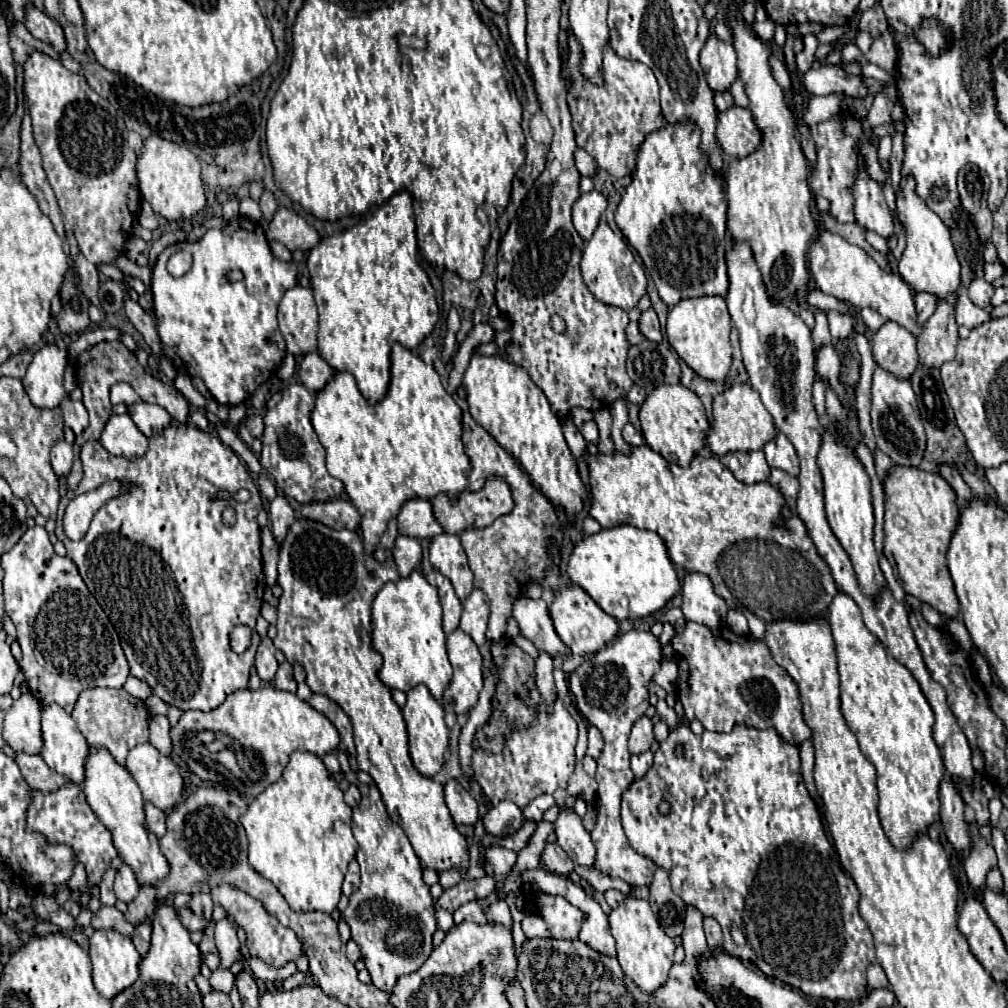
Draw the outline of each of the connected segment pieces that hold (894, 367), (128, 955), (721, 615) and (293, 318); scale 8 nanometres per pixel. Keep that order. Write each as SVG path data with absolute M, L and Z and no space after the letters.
M886 321L872 337L872 353L880 367L908 379L918 367L916 337L894 321Z
M98 929L90 937L90 959L94 965L94 985L98 993L106 999L114 999L120 991L128 989L138 979L138 965L140 965L140 953L132 945L128 937L114 929Z
M690 573L682 583L682 611L688 621L704 627L720 627L726 621L728 607L720 595L714 593L706 575Z
M292 287L286 291L278 305L278 323L286 341L286 351L292 355L306 355L308 351L316 351L316 333L318 333L318 311L314 303L314 295L310 287Z

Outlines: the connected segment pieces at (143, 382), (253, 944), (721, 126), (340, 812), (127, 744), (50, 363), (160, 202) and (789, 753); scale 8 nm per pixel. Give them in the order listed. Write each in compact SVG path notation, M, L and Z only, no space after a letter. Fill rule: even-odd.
M116 339L116 341L102 341L102 343L94 345L94 347L86 349L86 351L80 355L80 359L78 359L76 383L78 383L78 387L80 387L82 393L84 393L84 399L82 399L82 401L84 401L84 407L88 409L88 413L90 413L90 427L78 437L78 443L76 443L76 447L74 447L76 459L74 459L74 465L72 465L70 475L66 477L70 487L76 487L76 485L80 483L80 479L82 479L82 463L80 463L80 459L78 459L78 453L80 453L80 451L76 451L76 449L80 449L78 445L82 445L82 443L86 443L86 441L98 441L98 439L100 439L100 431L104 429L104 423L106 423L108 417L112 415L110 387L112 387L114 383L118 383L118 381L130 383L130 385L134 387L134 391L142 397L142 401L164 407L176 421L182 421L182 423L188 421L190 405L188 405L188 401L182 397L182 393L178 393L174 387L162 383L160 379L148 375L148 373L144 371L144 367L138 363L136 355L134 355L132 351L128 351L126 345L124 345L120 339Z
M226 883L212 889L212 899L216 905L222 905L228 911L228 917L234 919L246 931L246 937L248 937L246 945L252 957L258 957L272 967L284 967L288 961L296 961L304 953L302 941L298 939L298 935L290 927L284 927L274 915L268 915L266 907L256 897Z
M732 107L724 113L718 113L716 127L718 145L724 149L726 157L748 157L762 143L760 129L752 119L752 111L748 107Z
M294 751L282 771L280 781L270 785L250 803L248 811L240 817L240 823L244 825L250 843L250 865L278 887L278 891L284 895L284 899L294 911L332 913L336 909L342 895L344 873L348 869L348 863L356 857L358 843L350 827L352 809L344 803L342 789L318 755L312 755L308 751Z
M102 687L84 689L78 695L72 717L82 735L88 739L90 747L108 749L114 761L120 765L126 763L126 755L132 747L148 741L148 709L144 701L126 693L126 689L102 689Z
M46 343L36 351L28 371L22 379L24 389L30 401L36 407L58 407L64 391L64 369L68 363L68 353L60 349L56 343Z
M152 135L144 143L144 153L138 157L138 183L142 199L148 201L156 215L162 215L168 221L190 219L206 207L206 191L200 179L200 163L186 147L166 141L158 135Z
M680 725L670 731L666 741L660 743L660 749L654 753L654 765L644 775L644 781L646 783L632 783L632 787L622 797L622 825L624 825L626 837L628 837L630 845L640 855L652 859L652 863L656 867L664 867L664 871L668 871L672 891L676 891L676 895L682 901L686 901L686 905L694 905L702 915L714 917L720 923L722 933L724 933L722 947L726 949L726 953L730 953L742 961L752 961L768 977L774 977L786 985L802 989L808 997L856 1003L858 999L862 999L866 995L866 989L868 989L866 987L866 967L870 963L876 963L872 933L858 913L860 893L858 893L852 877L842 871L840 859L824 833L820 809L818 809L816 801L806 791L804 779L800 773L800 755L798 755L796 745L784 743L784 739L780 739L780 735L776 735L776 729L772 729L772 727L770 729L754 729L754 727L736 725L730 733L704 731L702 735L694 735L688 725ZM678 743L684 745L684 757L678 757L674 753L674 747ZM662 799L670 799L672 811L668 815L658 813L658 803ZM720 801L724 803L724 807L718 811L716 805Z

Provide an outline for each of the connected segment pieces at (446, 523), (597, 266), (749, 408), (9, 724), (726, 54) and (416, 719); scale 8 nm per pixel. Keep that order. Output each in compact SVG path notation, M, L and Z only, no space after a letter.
M498 477L488 479L478 493L464 491L462 495L458 495L458 501L450 501L446 495L438 495L436 499L432 499L432 507L438 523L444 527L446 533L454 533L454 535L460 535L460 531L468 527L488 527L488 523L494 523L496 517L512 511L512 505L514 501L512 501L510 487L504 483L504 479Z
M604 219L600 221L598 229L594 231L594 237L590 241L586 241L586 249L584 249L580 267L582 267L584 283L590 289L590 293L606 305L614 305L624 311L630 311L646 295L648 281L646 281L642 265L636 263L634 255L630 253L628 245L624 243L624 239L614 235L614 231L608 227L608 223Z
M750 383L732 385L724 393L714 397L714 425L712 433L708 433L706 443L710 445L714 455L726 455L732 451L754 451L762 449L764 443L772 441L776 435L776 427L772 423L772 415L760 401L760 395L752 389Z
M24 693L6 711L4 741L16 751L40 755L40 701L32 693Z
M712 33L700 51L700 65L712 91L730 89L738 77L736 51L732 47L732 41L722 41Z
M424 685L410 689L406 695L408 695L408 701L402 707L402 713L404 713L404 721L406 721L406 729L408 729L408 751L410 751L412 765L424 777L434 777L442 769L444 753L448 749L448 733L450 731L444 723L444 709L430 695L430 691Z

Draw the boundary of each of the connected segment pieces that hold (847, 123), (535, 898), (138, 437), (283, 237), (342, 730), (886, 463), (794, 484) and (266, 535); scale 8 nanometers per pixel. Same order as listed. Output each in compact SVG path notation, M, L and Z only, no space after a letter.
M846 115L842 125L838 125L836 117L832 117L830 121L818 123L814 127L810 127L812 131L812 139L816 143L816 163L810 171L810 189L814 195L822 195L824 199L830 201L830 215L838 221L838 223L850 223L856 221L854 217L854 197L850 193L852 181L854 181L854 169L860 163L856 145L860 143L862 137L862 123L856 121L854 117Z
M544 893L530 895L530 905L544 919L552 939L578 939L578 931L580 931L580 923L584 921L584 913L578 907L572 907L562 895L544 895Z
M112 415L102 431L102 445L112 455L122 455L126 459L136 459L146 455L148 437L132 423L130 415Z
M278 207L274 219L268 225L266 237L270 241L280 241L290 251L296 251L296 249L310 251L312 247L316 247L316 243L320 243L320 237L314 231L314 227L298 213L286 207Z
M312 695L312 699L308 701L316 711L320 711L322 715L326 715L330 721L332 721L332 725L338 729L338 733L340 733L340 741L342 741L342 745L346 747L346 751L350 753L350 755L356 755L356 747L354 747L354 741L352 741L352 723L350 723L350 719L348 719L348 715L334 703L334 701L330 701L328 697L324 697L324 695Z
M878 451L878 453L876 453L876 457L874 457L874 463L876 463L876 473L878 473L878 477L884 481L884 477L886 477L886 473L888 473L888 469L892 467L890 457L888 457L888 455L884 455L882 451Z
M772 469L772 475L770 475L770 485L780 489L782 495L788 499L788 501L796 501L796 495L798 495L798 479L788 475L786 471L780 471L780 469Z
M268 527L262 529L262 561L264 561L264 575L266 583L272 587L278 579L278 555L280 555L280 543L276 543L272 531Z

